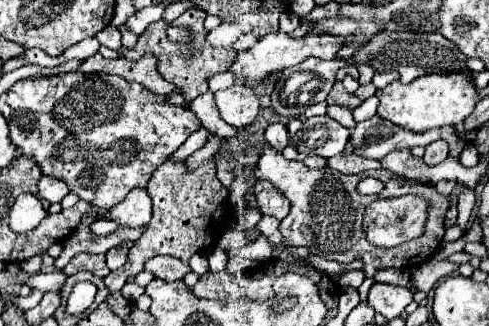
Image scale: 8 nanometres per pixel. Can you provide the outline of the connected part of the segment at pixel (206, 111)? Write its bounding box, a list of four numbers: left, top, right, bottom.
[190,92,242,138]

